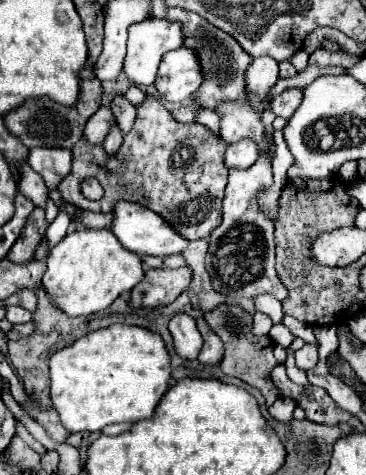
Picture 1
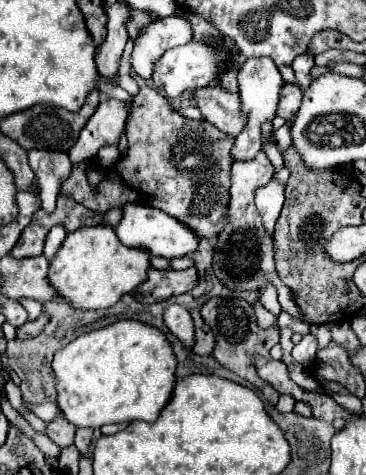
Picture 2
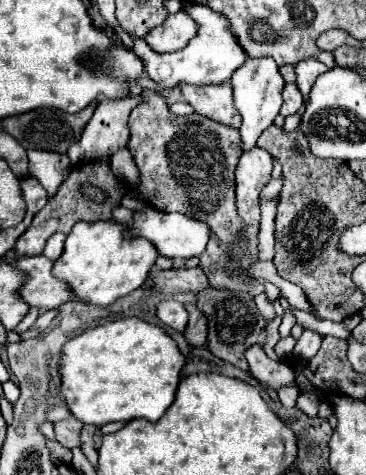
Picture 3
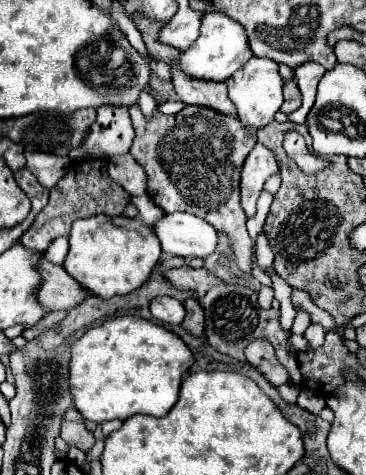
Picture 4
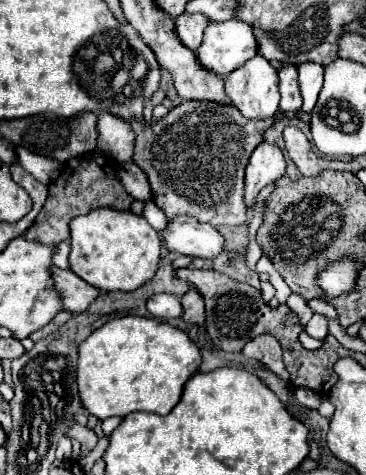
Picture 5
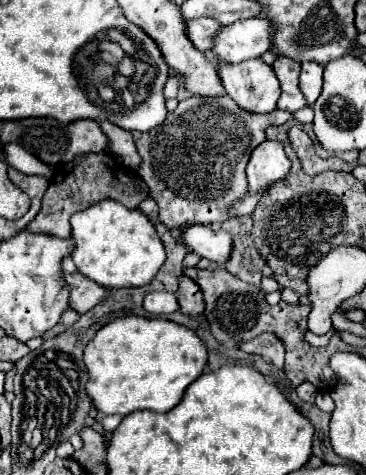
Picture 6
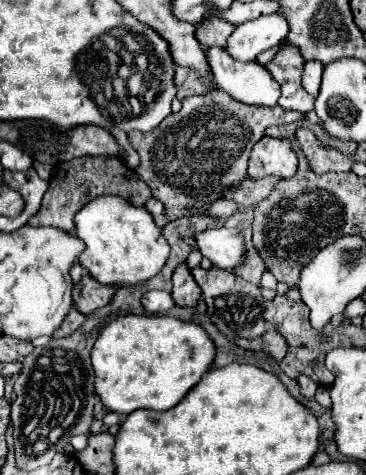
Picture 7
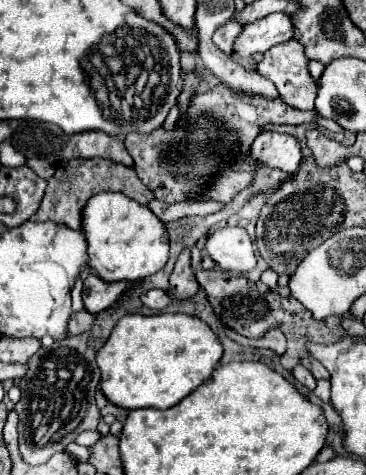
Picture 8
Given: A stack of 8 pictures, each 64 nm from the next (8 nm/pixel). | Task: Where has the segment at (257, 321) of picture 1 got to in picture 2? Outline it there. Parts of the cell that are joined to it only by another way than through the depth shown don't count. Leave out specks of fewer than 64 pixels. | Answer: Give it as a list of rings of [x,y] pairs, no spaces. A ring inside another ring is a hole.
[[[256,300],[254,310],[256,310],[256,316],[258,316],[258,324],[260,324],[260,328],[268,328],[268,326],[272,326],[272,324],[276,322],[276,316],[274,316],[272,312],[268,312],[268,310],[262,306],[260,300]]]

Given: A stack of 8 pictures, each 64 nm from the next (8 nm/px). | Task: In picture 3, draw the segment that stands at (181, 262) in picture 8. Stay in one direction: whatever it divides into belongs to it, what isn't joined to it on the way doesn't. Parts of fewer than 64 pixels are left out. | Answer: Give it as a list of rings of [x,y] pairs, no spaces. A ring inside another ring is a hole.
[[[186,304],[186,310],[188,310],[190,318],[188,318],[188,326],[186,326],[184,336],[192,346],[204,346],[206,344],[206,336],[208,336],[206,318],[194,304]]]

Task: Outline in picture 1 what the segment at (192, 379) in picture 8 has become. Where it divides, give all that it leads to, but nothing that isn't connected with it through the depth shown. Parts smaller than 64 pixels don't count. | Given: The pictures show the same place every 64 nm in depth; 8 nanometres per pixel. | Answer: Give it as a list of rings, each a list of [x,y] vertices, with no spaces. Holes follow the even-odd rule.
[[[112,324],[94,330],[50,358],[52,404],[70,432],[98,432],[114,422],[152,418],[156,404],[170,386],[172,366],[158,332],[142,326]]]

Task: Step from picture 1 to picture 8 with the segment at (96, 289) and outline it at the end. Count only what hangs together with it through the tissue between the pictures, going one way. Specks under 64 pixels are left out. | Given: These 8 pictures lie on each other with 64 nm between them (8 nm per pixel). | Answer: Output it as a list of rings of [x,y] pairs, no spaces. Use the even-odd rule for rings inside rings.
[[[100,192],[84,206],[84,236],[88,240],[88,264],[106,282],[138,282],[164,268],[168,262],[166,224],[136,200],[120,192]]]

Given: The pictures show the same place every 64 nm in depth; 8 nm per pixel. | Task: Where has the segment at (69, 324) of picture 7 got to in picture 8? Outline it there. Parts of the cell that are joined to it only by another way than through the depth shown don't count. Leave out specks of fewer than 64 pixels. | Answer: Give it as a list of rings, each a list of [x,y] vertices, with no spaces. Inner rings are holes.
[[[82,310],[82,312],[74,314],[74,316],[72,316],[72,320],[68,322],[68,324],[70,324],[70,326],[68,326],[68,334],[72,336],[72,334],[88,332],[88,330],[92,328],[94,320],[96,320],[96,316],[94,316],[94,314],[90,314],[90,312],[86,312],[86,310]]]

